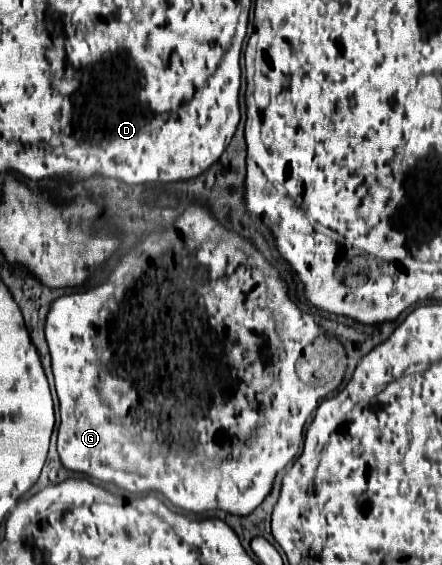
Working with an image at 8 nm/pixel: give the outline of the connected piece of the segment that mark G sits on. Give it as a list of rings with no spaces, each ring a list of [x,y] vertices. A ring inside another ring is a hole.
[[[191,204],[185,210],[185,214],[181,214],[177,218],[173,230],[167,230],[163,234],[145,236],[143,242],[139,244],[139,248],[133,250],[131,254],[127,254],[117,264],[115,272],[111,274],[111,278],[103,286],[89,290],[89,292],[61,296],[59,300],[55,300],[51,304],[49,314],[47,314],[45,336],[47,336],[47,344],[49,344],[49,352],[51,352],[51,366],[53,366],[55,388],[57,388],[57,396],[59,396],[61,423],[58,429],[57,450],[59,450],[63,466],[73,472],[89,474],[101,482],[113,482],[115,486],[125,488],[133,494],[157,490],[175,506],[189,510],[189,512],[195,512],[195,514],[201,514],[205,510],[225,510],[225,512],[237,514],[237,516],[251,514],[263,502],[263,498],[271,492],[275,474],[279,470],[283,470],[289,464],[289,460],[293,460],[297,456],[299,446],[303,442],[303,426],[305,426],[307,418],[315,412],[319,402],[341,384],[343,372],[345,372],[343,346],[331,334],[323,332],[313,322],[313,318],[309,314],[303,314],[287,298],[285,284],[277,278],[275,270],[263,260],[263,256],[251,244],[247,244],[241,236],[237,236],[231,230],[225,230],[211,216],[211,212],[201,204]],[[101,328],[109,330],[109,346],[113,350],[111,364],[109,364],[109,368],[105,366],[103,370],[97,366],[97,352],[95,352],[95,344],[93,344],[93,338],[99,334]],[[307,350],[309,350],[309,376],[305,382],[303,378],[297,376],[297,370],[301,370],[299,362],[303,360]],[[99,374],[107,374],[105,384],[99,382],[101,380]],[[115,380],[119,382],[117,388],[113,384]],[[199,436],[209,436],[209,440],[213,440],[217,444],[217,452],[223,448],[223,456],[201,458],[199,450],[197,450]],[[229,446],[231,446],[231,456],[227,456]]]

